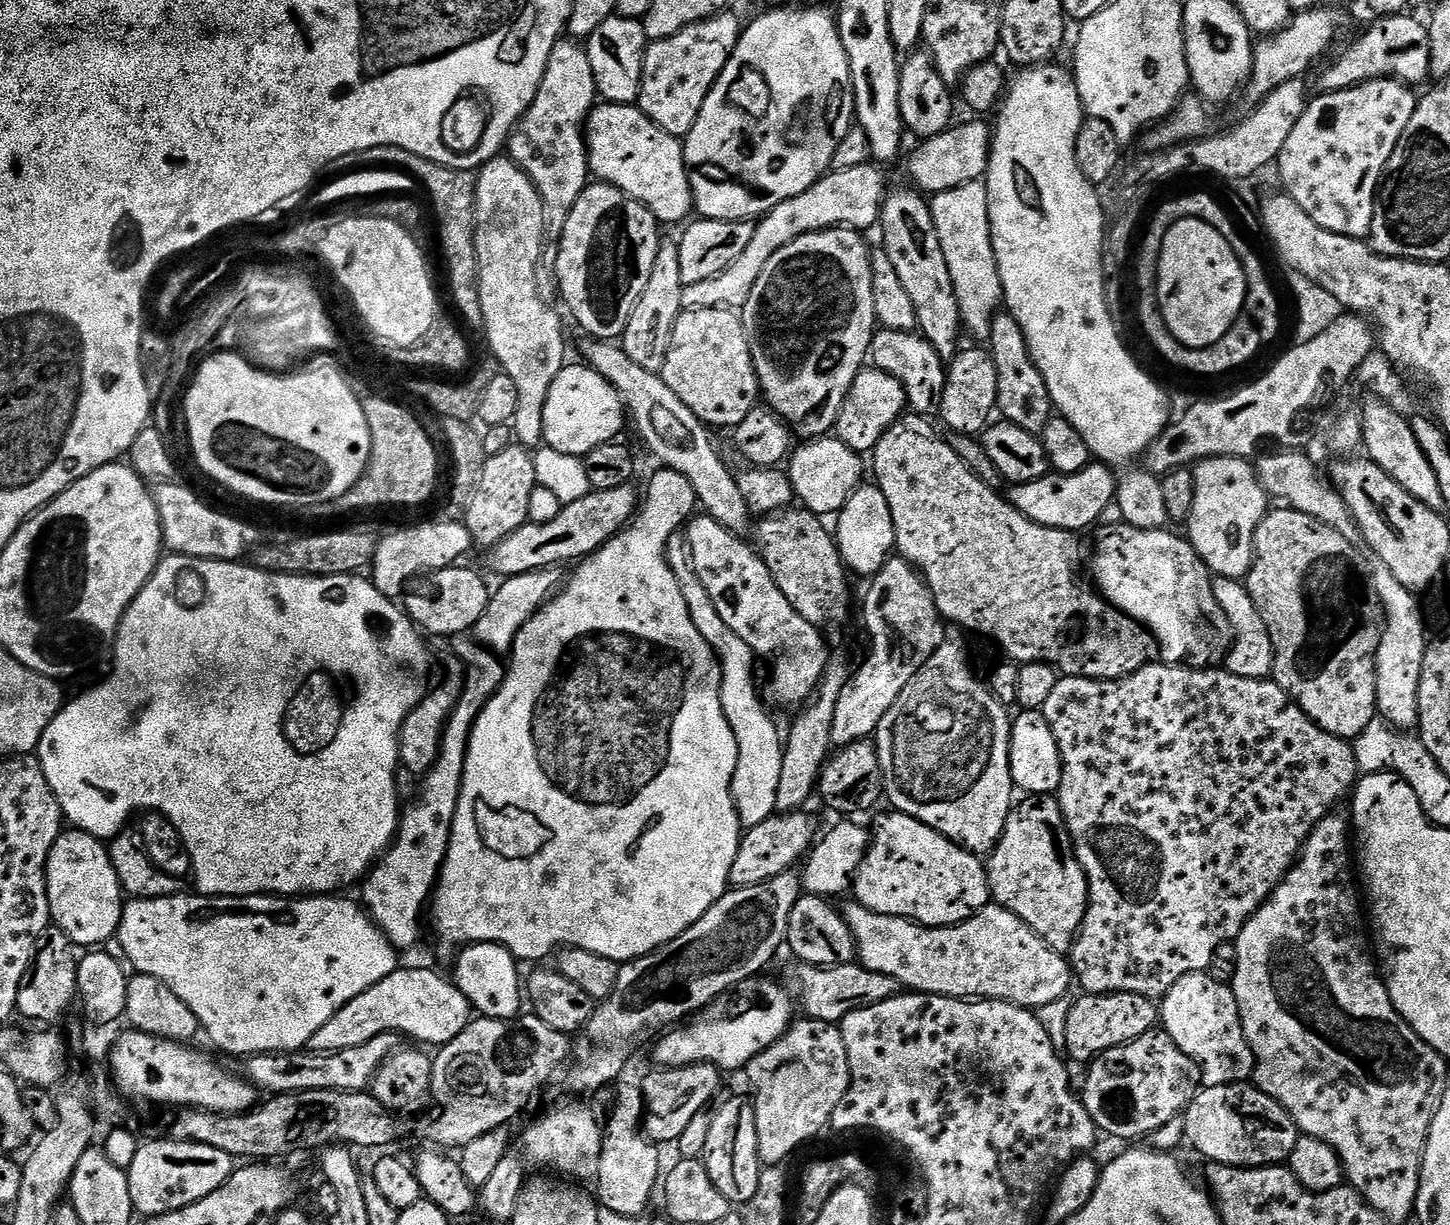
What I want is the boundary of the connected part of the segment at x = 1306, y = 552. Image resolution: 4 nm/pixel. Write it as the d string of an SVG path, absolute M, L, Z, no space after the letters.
M1280 506L1277 512L1276 509L1269 511L1268 515L1262 518L1262 522L1254 534L1252 550L1252 569L1248 571L1246 587L1254 606L1262 614L1262 618L1272 635L1272 645L1276 653L1274 654L1274 662L1270 673L1271 679L1276 681L1277 686L1283 692L1292 697L1292 701L1319 728L1334 734L1338 738L1352 742L1378 716L1376 711L1376 655L1384 633L1384 607L1381 606L1375 590L1370 587L1365 573L1361 569L1360 572L1356 569L1355 556L1358 556L1357 548L1350 542L1346 542L1346 538L1342 538L1337 532L1330 530L1330 526L1326 526L1301 512L1295 512L1287 506Z

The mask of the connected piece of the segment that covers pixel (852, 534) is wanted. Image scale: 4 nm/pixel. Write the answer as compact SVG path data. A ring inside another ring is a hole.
M864 482L855 494L844 503L844 509L835 517L834 535L840 556L853 573L871 578L890 559L896 547L894 518L886 502L886 494L875 483ZM856 571L856 572L855 572Z

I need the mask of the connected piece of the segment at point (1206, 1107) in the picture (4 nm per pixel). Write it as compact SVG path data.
M1252 1082L1213 1088L1201 1087L1184 1109L1183 1120L1184 1136L1198 1155L1205 1156L1205 1161L1213 1164L1225 1164L1235 1168L1266 1168L1283 1165L1288 1159L1290 1150L1294 1150L1294 1142L1298 1135L1296 1123L1290 1118L1287 1110Z

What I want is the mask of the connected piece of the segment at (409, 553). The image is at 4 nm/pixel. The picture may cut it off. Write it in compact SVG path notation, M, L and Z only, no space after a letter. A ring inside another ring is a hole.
M452 520L446 522L428 522L420 526L402 528L392 534L386 535L384 538L383 536L381 537L374 557L374 569L376 568L374 583L382 595L389 598L399 597L401 593L405 591L405 589L403 590L404 583L406 583L411 576L418 575L420 570L424 571L426 574L438 569L453 567L458 561L461 561L458 559L469 549L471 550L472 547L472 536L469 534L468 528L458 520L456 520L456 522Z

